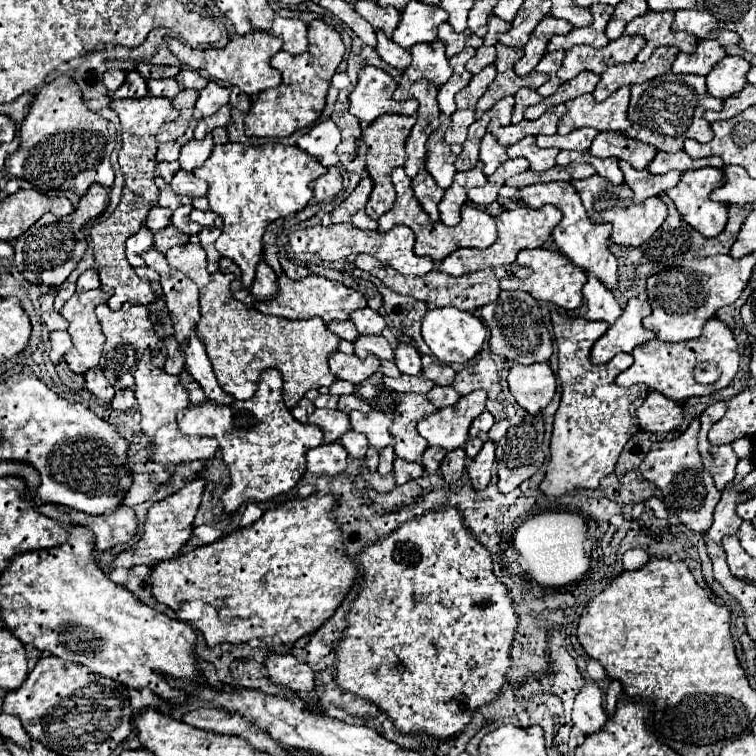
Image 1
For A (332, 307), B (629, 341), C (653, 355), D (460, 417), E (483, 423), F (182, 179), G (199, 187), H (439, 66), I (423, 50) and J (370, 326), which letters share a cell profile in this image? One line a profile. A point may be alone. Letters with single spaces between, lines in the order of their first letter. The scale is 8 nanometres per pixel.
A
B
C
D
E
F G
H I
J

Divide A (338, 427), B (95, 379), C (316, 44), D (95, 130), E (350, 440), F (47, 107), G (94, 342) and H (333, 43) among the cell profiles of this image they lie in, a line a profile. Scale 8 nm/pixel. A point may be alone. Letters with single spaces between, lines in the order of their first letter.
A
B
C H
D F
E
G

